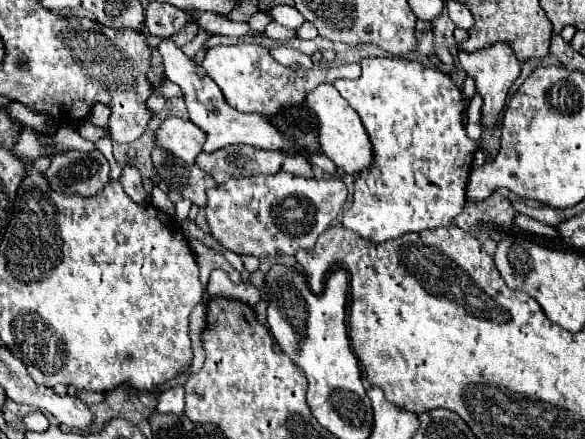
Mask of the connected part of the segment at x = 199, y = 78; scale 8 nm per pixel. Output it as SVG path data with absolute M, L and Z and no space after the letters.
M170 39L162 41L158 45L158 51L164 59L166 77L170 81L174 81L184 93L184 101L186 101L190 121L206 131L206 143L204 143L206 153L218 151L218 149L228 147L228 145L252 145L256 149L266 149L266 151L272 149L272 151L284 153L284 155L296 155L298 153L292 147L292 143L284 137L284 133L280 133L280 129L276 125L272 125L264 115L260 115L260 113L240 113L240 111L232 109L226 103L222 91L216 87L216 83L204 73L204 69L200 65L196 65L190 57L186 57L174 45L174 41L170 41Z

